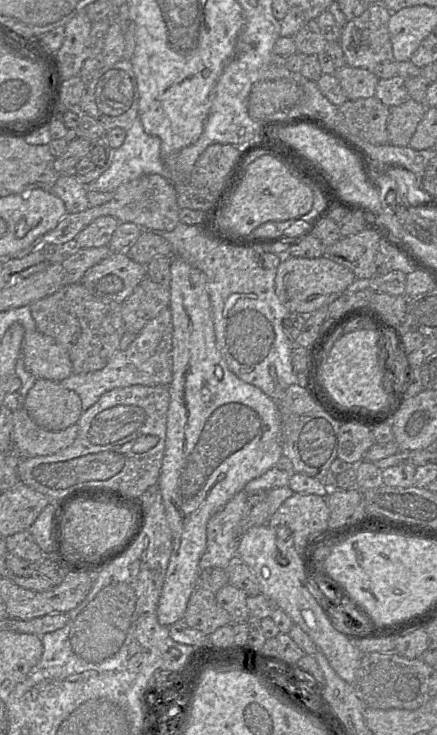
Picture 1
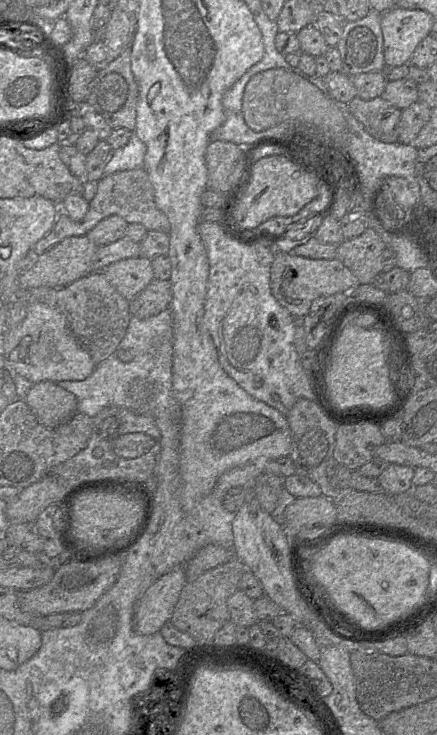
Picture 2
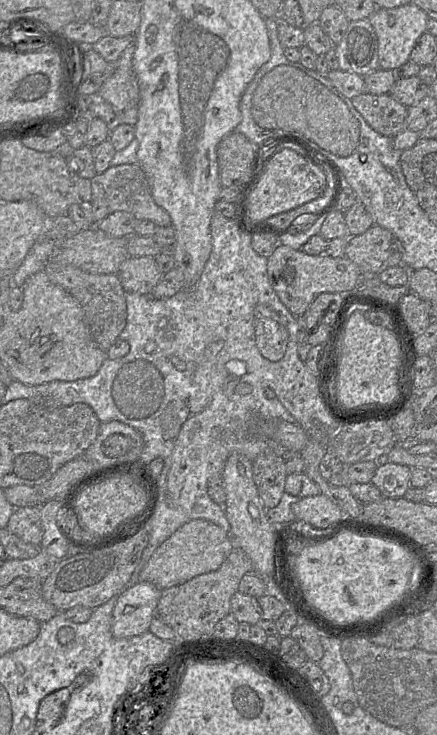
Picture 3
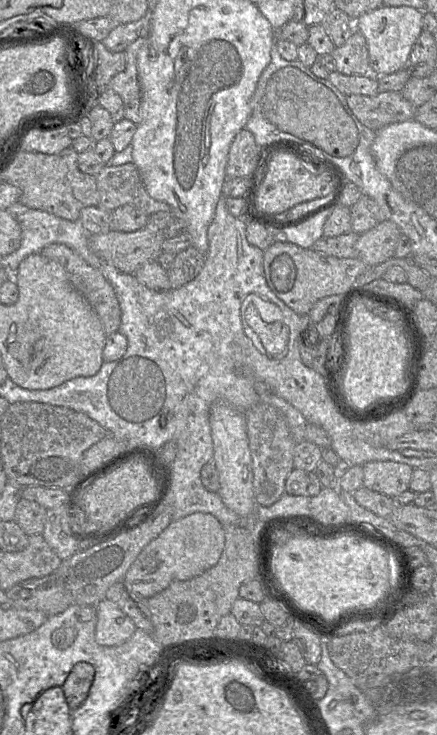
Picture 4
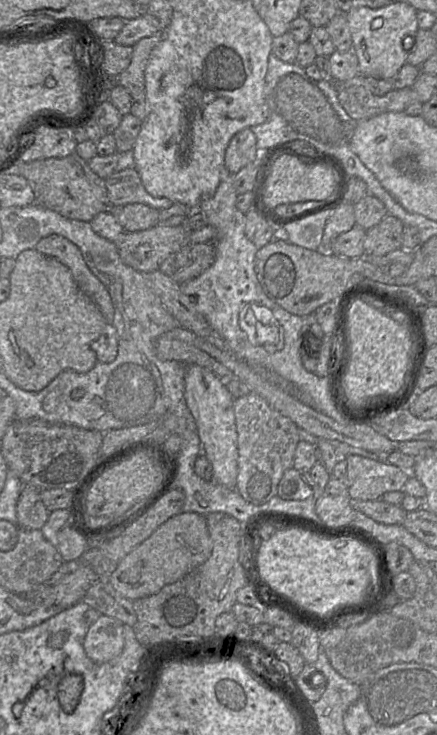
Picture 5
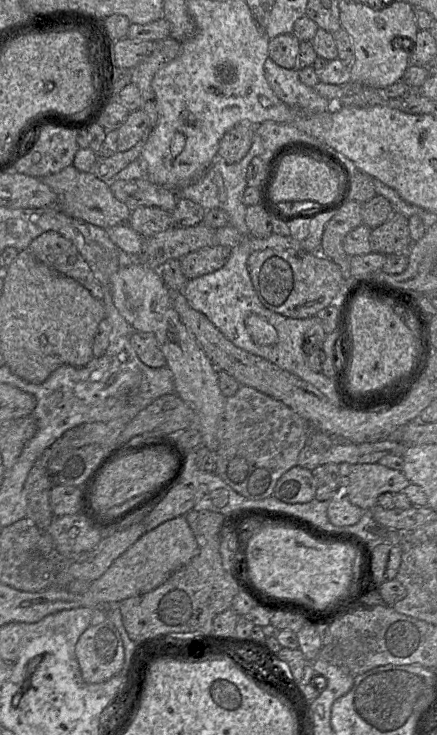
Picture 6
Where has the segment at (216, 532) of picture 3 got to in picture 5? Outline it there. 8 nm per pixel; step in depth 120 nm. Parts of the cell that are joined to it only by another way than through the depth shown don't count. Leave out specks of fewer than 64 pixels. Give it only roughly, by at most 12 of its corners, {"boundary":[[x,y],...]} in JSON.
{"boundary":[[182,512],[106,581],[138,600],[211,556],[206,516]]}

